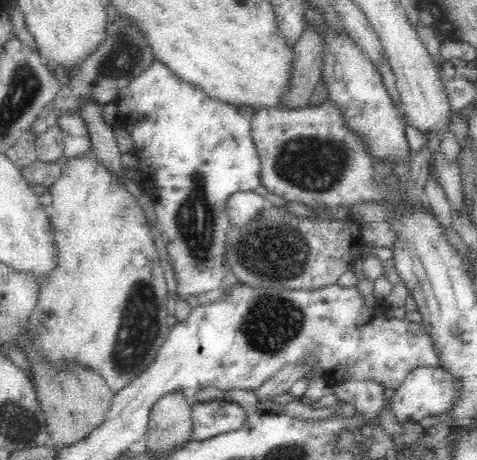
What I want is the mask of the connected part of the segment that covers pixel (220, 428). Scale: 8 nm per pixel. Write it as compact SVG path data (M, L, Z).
M224 398L192 403L190 416L194 441L234 432L248 422L248 412L244 407Z

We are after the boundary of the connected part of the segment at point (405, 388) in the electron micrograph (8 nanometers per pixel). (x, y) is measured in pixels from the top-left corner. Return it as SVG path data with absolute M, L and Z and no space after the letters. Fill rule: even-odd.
M422 365L413 370L406 376L405 382L397 388L392 401L396 407L396 417L400 419L420 419L434 414L442 414L451 403L451 394L454 385L452 379L446 371L442 371L438 365Z

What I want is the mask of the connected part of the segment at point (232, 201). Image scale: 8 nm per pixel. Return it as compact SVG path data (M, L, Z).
M240 189L232 192L225 202L225 213L232 225L247 223L253 214L266 204L265 197L256 189Z

